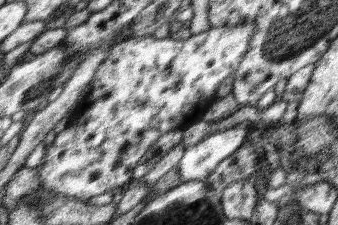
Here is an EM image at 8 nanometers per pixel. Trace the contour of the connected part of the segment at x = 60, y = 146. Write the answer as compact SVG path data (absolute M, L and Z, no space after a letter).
M249 20L247 23L242 21L232 21L232 23L226 27L220 26L210 28L208 31L191 35L186 40L168 39L168 36L161 39L156 39L154 36L118 36L110 43L110 52L106 59L100 64L94 78L90 81L89 85L93 89L91 95L87 95L82 103L79 103L77 108L73 111L70 117L62 124L61 132L56 135L52 145L46 147L46 154L42 159L42 164L38 167L39 179L43 183L45 191L49 193L56 193L57 195L64 195L78 201L88 201L90 198L99 196L106 193L106 191L113 191L116 187L128 183L132 179L132 169L138 167L138 160L144 159L148 148L160 139L164 133L172 131L172 129L180 128L186 129L193 123L202 120L202 115L210 107L210 104L215 99L216 88L218 85L228 77L228 75L234 75L234 71L238 68L240 60L244 57L244 53L248 49L248 42L256 30L256 23L253 20Z

